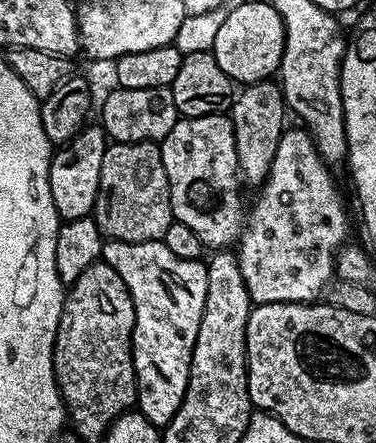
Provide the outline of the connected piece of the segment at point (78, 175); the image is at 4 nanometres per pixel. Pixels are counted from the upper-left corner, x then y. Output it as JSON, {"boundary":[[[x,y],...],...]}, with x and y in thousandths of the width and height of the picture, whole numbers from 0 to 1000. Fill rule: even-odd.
{"boundary":[[[229,282],[181,323],[152,330],[128,363],[128,433],[144,445],[144,472],[162,497],[231,494],[255,474],[261,400],[271,381],[271,354],[290,316],[274,284]]]}

